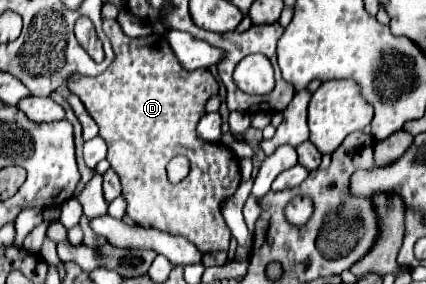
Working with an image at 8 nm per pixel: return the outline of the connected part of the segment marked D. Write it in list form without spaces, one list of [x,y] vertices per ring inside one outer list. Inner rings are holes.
[[[104,20],[104,34],[112,44],[114,62],[96,78],[74,74],[66,84],[68,90],[82,100],[88,114],[100,126],[100,136],[108,144],[106,160],[122,182],[122,196],[128,204],[126,214],[136,226],[184,236],[204,254],[214,250],[226,252],[230,244],[230,228],[226,226],[220,212],[220,202],[226,196],[232,196],[240,186],[240,166],[236,162],[238,158],[232,158],[228,146],[220,142],[206,142],[196,134],[196,126],[206,114],[204,106],[208,98],[218,94],[218,82],[210,70],[184,70],[176,62],[176,56],[172,54],[172,48],[162,34],[128,38],[116,20]],[[178,154],[184,154],[190,160],[190,174],[182,182],[172,184],[166,176],[166,164]]]

